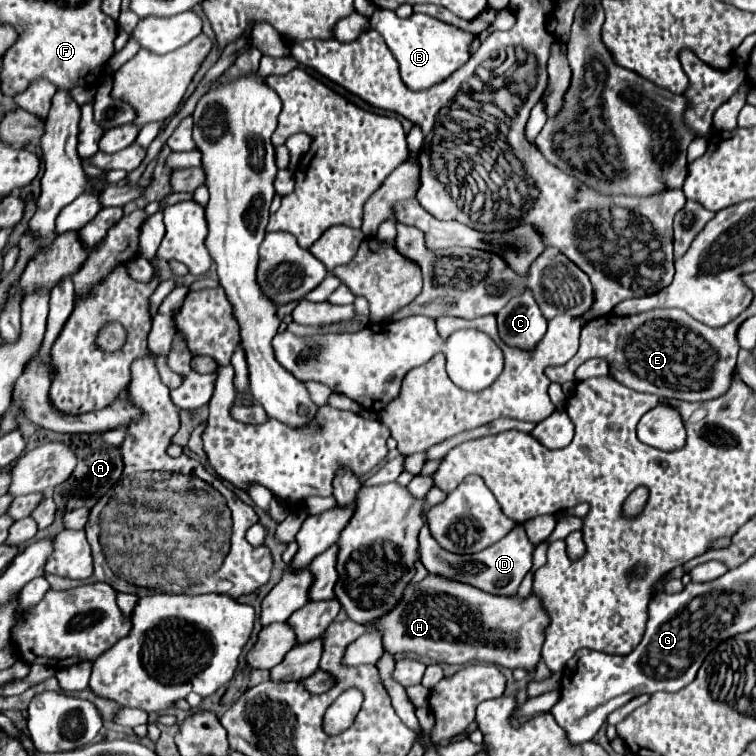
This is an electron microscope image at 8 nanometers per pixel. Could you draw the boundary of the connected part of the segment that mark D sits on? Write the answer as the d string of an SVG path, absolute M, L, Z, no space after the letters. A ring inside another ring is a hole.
M517 524L503 540L495 542L493 546L485 548L483 552L477 554L453 554L443 550L435 538L429 534L429 528L425 526L419 534L419 552L421 552L421 564L425 566L425 570L429 574L437 574L437 576L445 576L457 582L465 582L471 584L483 592L489 594L499 594L499 596L515 596L517 588L523 580L523 576L531 570L533 566L533 550L535 546L529 542L525 530L521 524Z

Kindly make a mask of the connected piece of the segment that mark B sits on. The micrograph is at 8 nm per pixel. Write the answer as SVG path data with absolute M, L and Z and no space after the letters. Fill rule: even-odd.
M377 8L369 22L371 28L383 36L385 44L395 54L403 84L415 92L427 90L459 70L471 58L471 42L477 40L475 34L465 32L453 24L445 24L427 14L411 14L409 18L399 18L393 10Z

